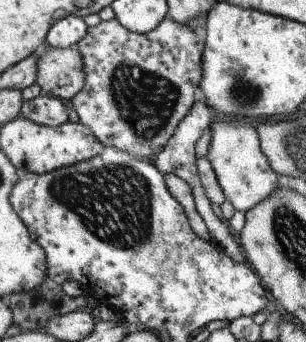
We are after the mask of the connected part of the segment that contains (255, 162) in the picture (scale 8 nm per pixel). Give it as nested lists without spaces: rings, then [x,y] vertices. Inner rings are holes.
[[[225,116],[221,121],[215,118],[208,130],[211,141],[206,158],[214,169],[226,200],[230,201],[236,210],[246,213],[280,187],[278,174],[271,169],[269,160],[261,151],[257,130],[246,120],[229,116]]]

